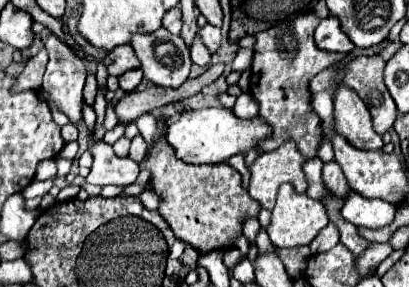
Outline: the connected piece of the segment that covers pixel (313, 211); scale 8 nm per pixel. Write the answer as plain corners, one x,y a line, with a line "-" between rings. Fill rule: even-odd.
284,183
278,191
278,199
276,199
276,207
272,209
272,221
268,225
268,237
272,241
274,247
282,249
282,247
300,247
300,245
308,245
322,227
328,225
328,215
324,205
320,205
320,201
310,199
308,195
300,195
294,193
292,185

